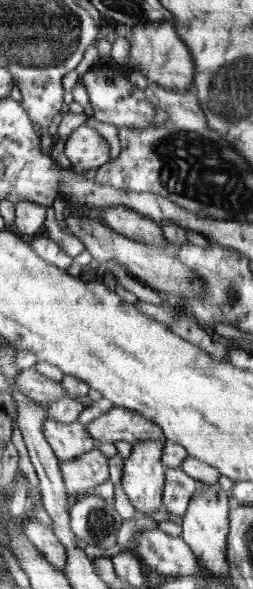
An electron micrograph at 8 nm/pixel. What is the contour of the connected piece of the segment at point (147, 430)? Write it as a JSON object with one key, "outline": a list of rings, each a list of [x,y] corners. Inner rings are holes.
{"outline":[[[115,406],[87,423],[86,429],[95,443],[124,440],[134,445],[139,441],[167,439],[162,428],[154,421],[137,411]]]}

